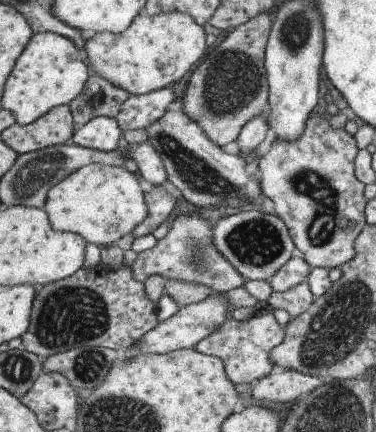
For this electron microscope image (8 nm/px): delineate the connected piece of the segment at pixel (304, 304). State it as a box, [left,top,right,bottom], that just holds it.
[266,282,315,317]

